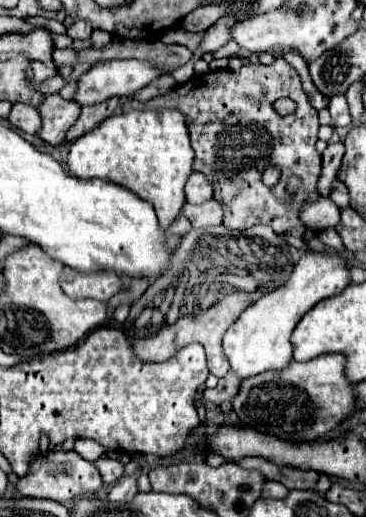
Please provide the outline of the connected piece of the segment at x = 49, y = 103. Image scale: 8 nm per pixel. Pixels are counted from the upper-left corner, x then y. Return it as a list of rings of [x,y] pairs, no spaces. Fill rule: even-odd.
[[[54,93],[44,95],[42,103],[38,105],[38,113],[42,117],[42,127],[36,135],[50,145],[60,145],[66,141],[66,131],[78,119],[80,105],[74,101],[66,101],[58,93]]]

